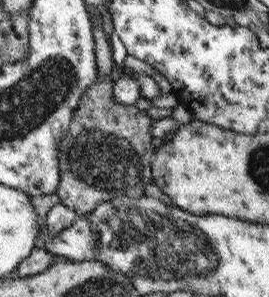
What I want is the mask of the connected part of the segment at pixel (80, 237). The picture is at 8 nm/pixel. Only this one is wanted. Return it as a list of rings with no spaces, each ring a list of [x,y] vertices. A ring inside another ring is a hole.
[[[79,215],[69,226],[59,231],[57,235],[47,233],[46,222],[40,223],[37,244],[49,254],[60,255],[72,262],[93,260],[99,236],[90,229],[85,215]]]

